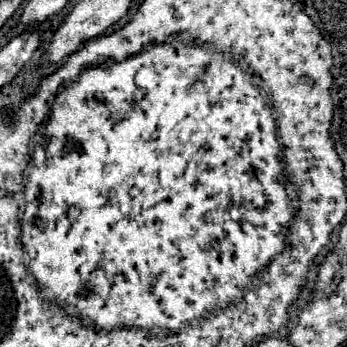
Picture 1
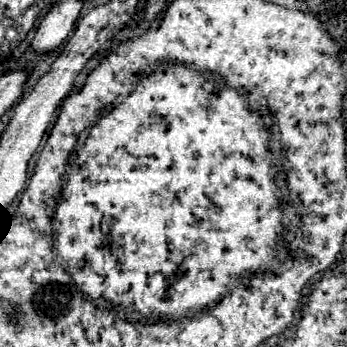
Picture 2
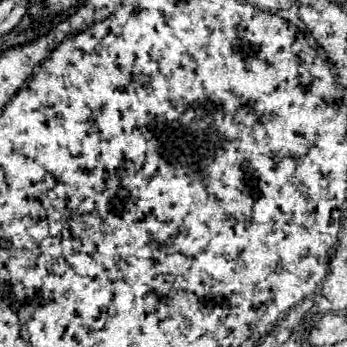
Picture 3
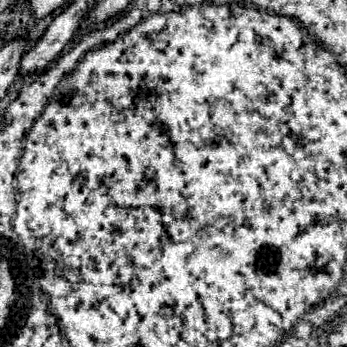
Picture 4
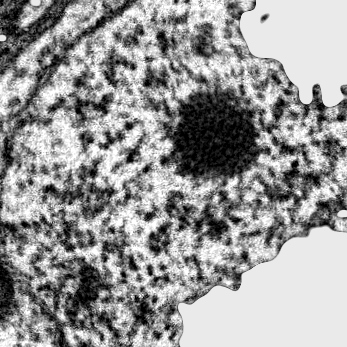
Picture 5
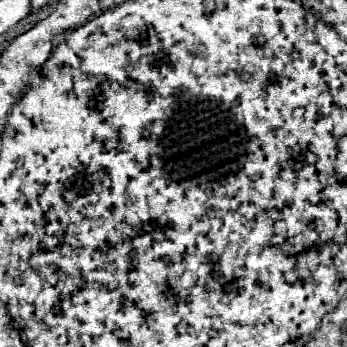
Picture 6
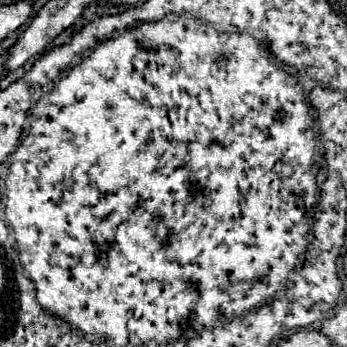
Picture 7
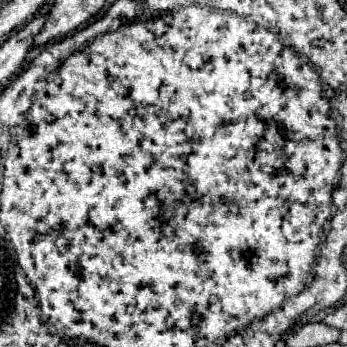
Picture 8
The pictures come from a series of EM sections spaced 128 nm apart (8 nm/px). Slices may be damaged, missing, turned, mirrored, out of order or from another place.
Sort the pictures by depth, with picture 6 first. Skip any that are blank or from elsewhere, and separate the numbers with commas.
6, 5, 3, 4, 8, 7, 1, 2

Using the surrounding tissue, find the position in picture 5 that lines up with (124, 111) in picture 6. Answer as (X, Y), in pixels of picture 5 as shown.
(138, 109)

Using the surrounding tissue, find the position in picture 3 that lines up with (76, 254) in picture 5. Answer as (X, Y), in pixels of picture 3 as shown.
(46, 250)

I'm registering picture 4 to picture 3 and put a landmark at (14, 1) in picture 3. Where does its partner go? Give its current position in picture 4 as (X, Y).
(40, 8)

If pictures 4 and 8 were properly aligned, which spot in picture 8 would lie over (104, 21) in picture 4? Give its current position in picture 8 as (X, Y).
(89, 14)

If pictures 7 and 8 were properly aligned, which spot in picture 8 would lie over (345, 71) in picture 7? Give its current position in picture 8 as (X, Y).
(344, 71)

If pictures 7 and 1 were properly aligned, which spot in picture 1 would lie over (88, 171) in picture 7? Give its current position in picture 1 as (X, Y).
(81, 179)

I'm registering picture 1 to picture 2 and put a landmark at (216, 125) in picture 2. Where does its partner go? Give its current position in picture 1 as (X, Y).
(196, 116)

